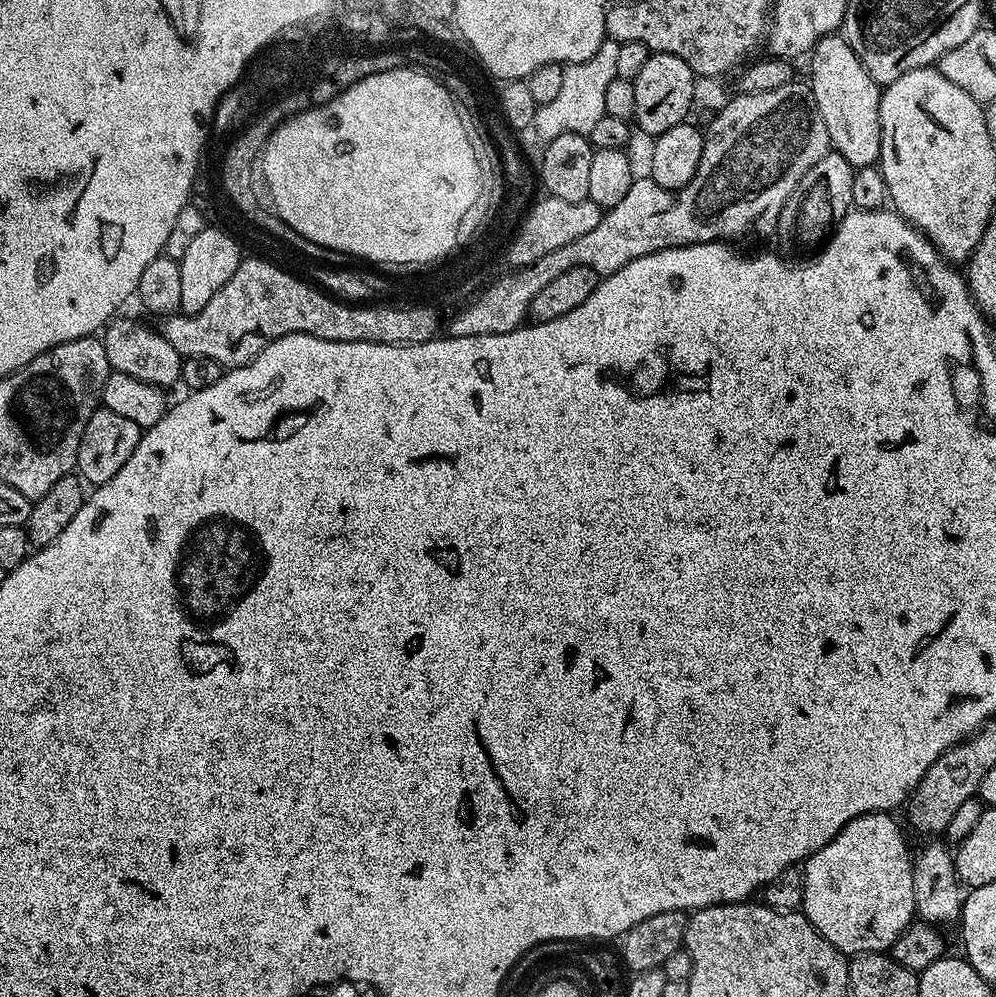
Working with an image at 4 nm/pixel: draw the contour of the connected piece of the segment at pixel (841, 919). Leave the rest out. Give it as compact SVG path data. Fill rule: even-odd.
M871 812L856 816L822 850L803 861L804 903L802 914L845 957L862 956L866 952L887 953L891 946L913 923L914 906L913 857L908 856L908 844L896 825L895 815L887 812Z

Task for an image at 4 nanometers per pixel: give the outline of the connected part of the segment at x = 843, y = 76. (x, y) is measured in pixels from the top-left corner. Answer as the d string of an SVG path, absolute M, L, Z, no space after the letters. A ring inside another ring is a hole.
M843 35L824 36L815 44L810 53L812 59L812 80L810 87L818 114L826 122L829 145L850 162L853 169L871 168L880 159L882 130L880 129L880 93L881 85L870 78L866 66L850 50Z

